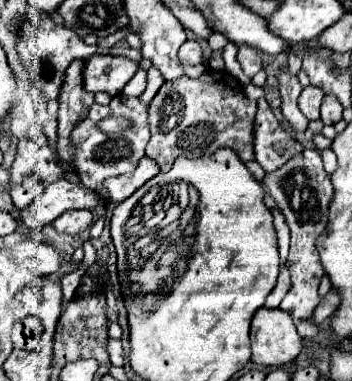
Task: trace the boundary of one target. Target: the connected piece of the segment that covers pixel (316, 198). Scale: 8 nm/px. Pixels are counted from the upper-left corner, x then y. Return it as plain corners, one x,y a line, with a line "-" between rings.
305,149
303,155
293,157
291,161
287,161
287,165
277,169
275,173
267,173
263,183
269,189
271,197
275,199
277,207
283,211
287,225
291,229
291,251
287,257
287,267
291,271
291,289
285,295
281,309
291,313
297,333
301,337
315,337
319,335
319,327
311,321
311,317
313,317
313,309
319,303
317,289
323,277
323,267
319,261
319,253
315,249
315,237
319,237
319,233
323,233
327,225
327,209
333,197
331,181
323,169
319,151

